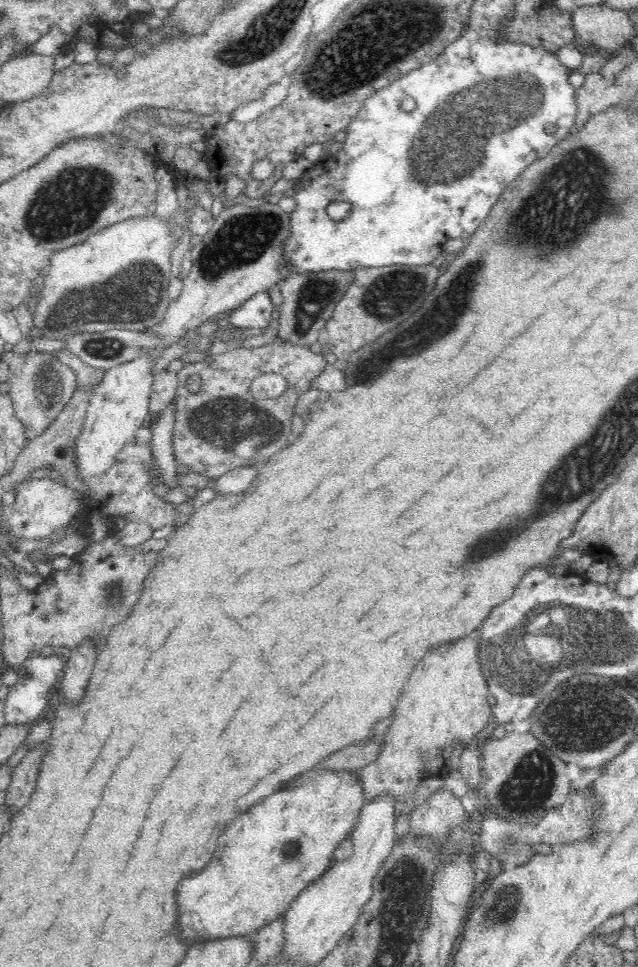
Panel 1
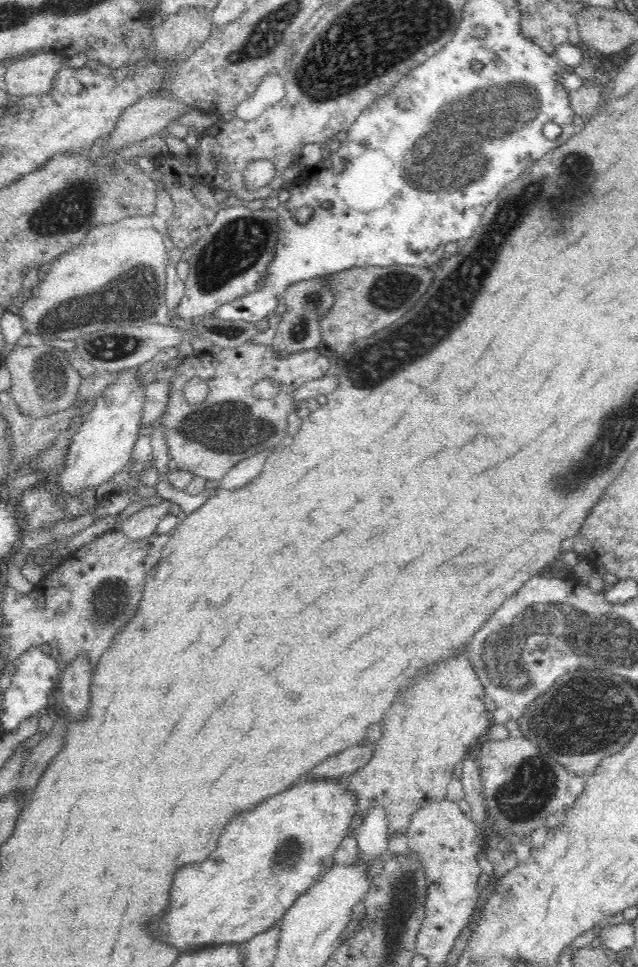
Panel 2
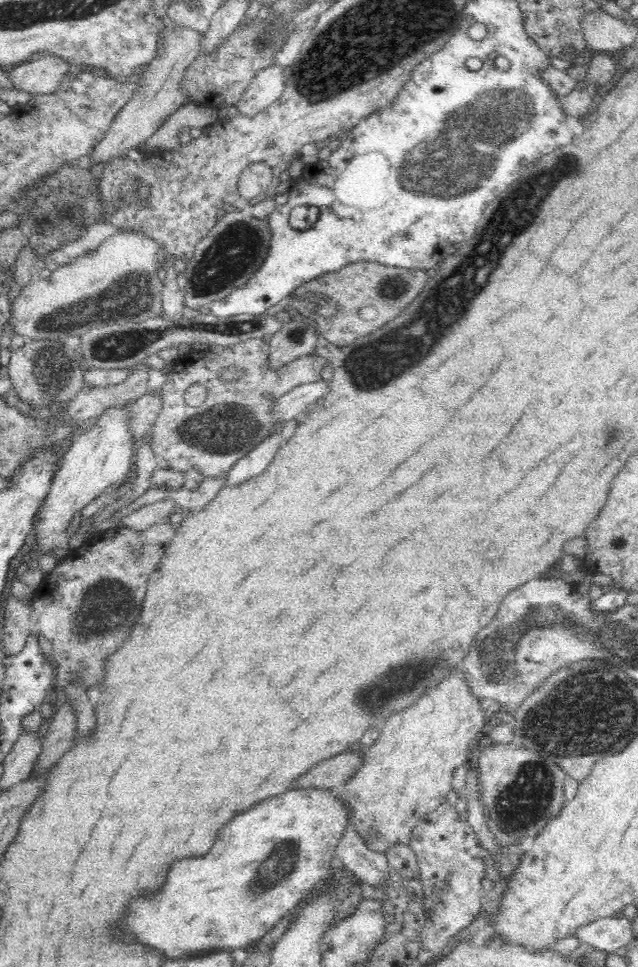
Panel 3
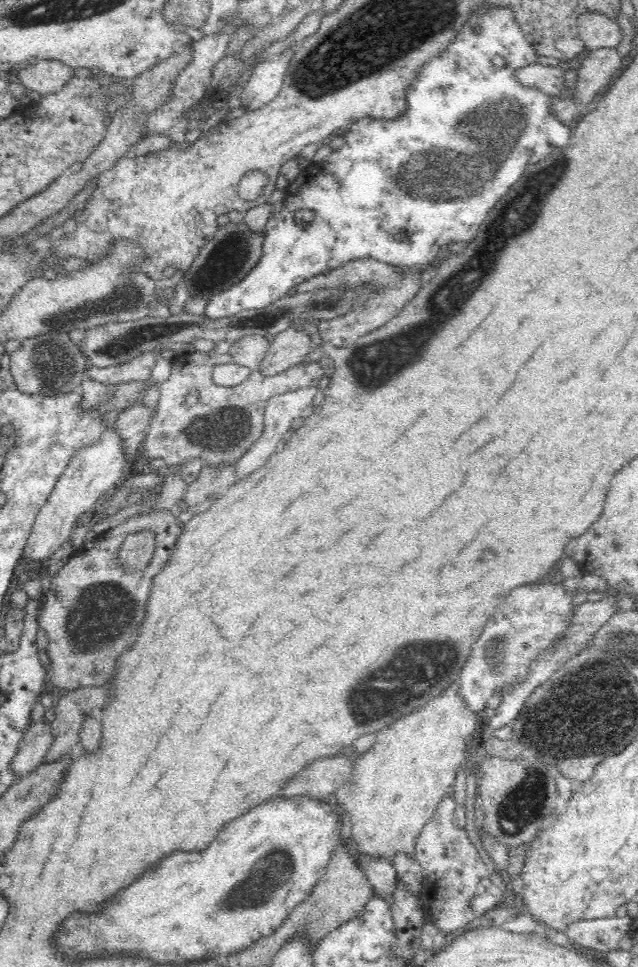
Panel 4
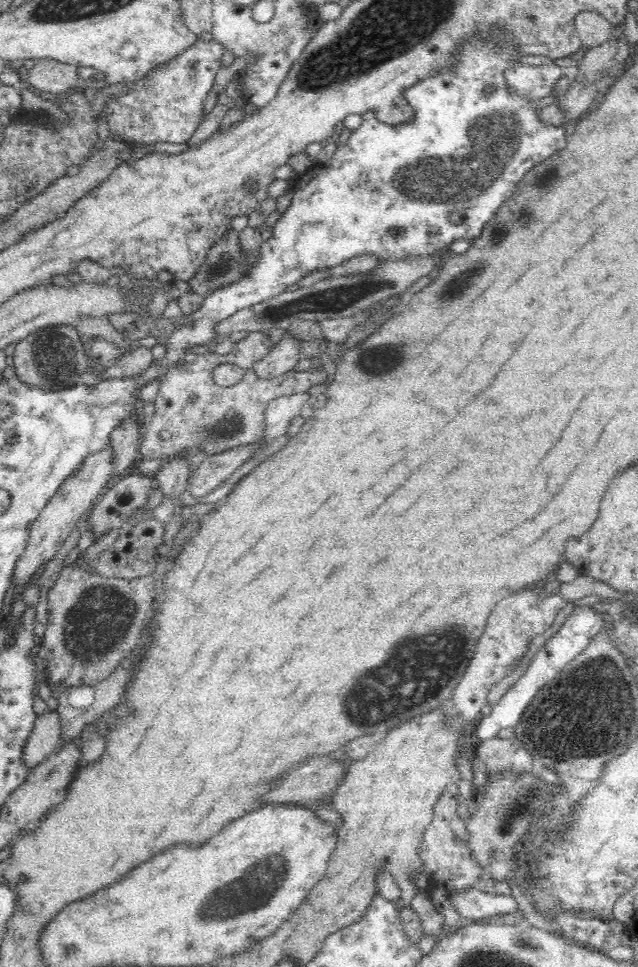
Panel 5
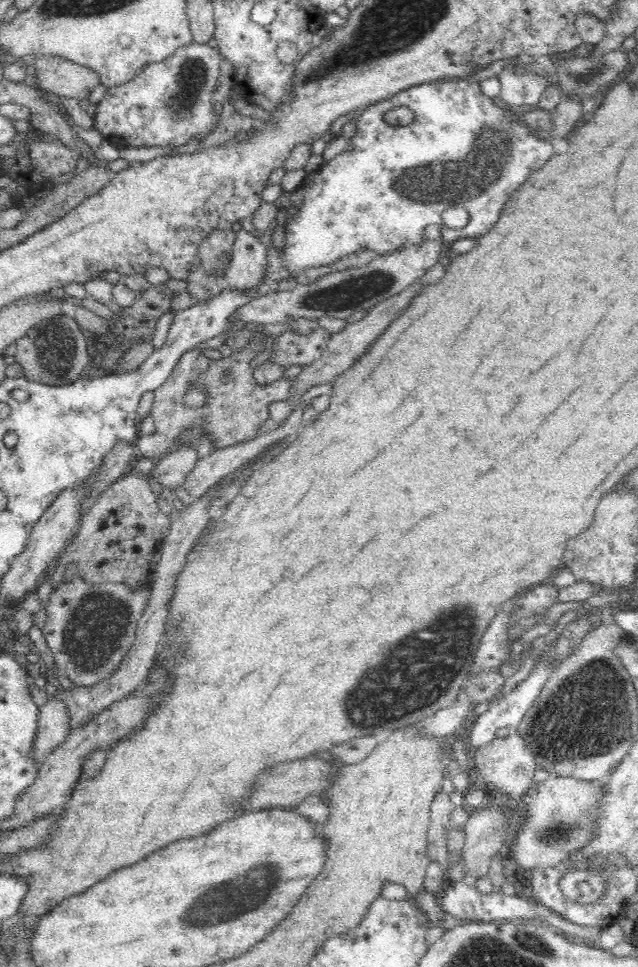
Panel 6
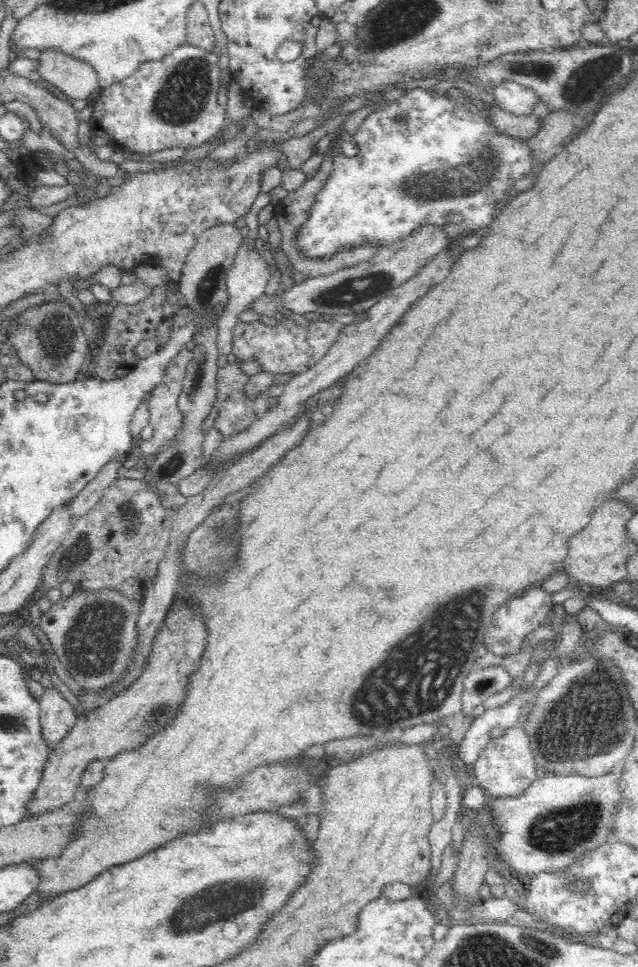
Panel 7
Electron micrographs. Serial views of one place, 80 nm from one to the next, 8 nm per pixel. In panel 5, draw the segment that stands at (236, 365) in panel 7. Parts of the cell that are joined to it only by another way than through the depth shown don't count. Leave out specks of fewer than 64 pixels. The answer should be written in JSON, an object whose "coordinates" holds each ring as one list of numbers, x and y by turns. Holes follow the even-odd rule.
{"coordinates":[[251,332,244,339,235,342,233,349,226,355,217,353,204,352,186,352,182,360,174,365,168,374,161,380,161,386,155,400,155,412,149,426,144,428,143,438,140,441,139,450,144,459,159,458,167,461,183,455,196,455,198,452,205,452,206,456,212,454,220,454,238,446,246,446,259,442,264,436,263,432,266,428,265,410,272,400,282,396,290,396,290,394,300,394,300,392,310,391,316,383,325,383,327,381,327,372,319,372,319,370,302,370,300,374,296,374,296,388,288,388,292,386,294,374,286,374,284,378,288,378,284,384,281,382,281,376,273,379,262,379,256,375,254,371,257,361,260,361,264,355,267,355,272,346,270,337,262,332],[220,364,236,364,245,370,244,379,233,386,218,386,214,383,214,368],[192,395,195,395,196,402,190,402]]}

